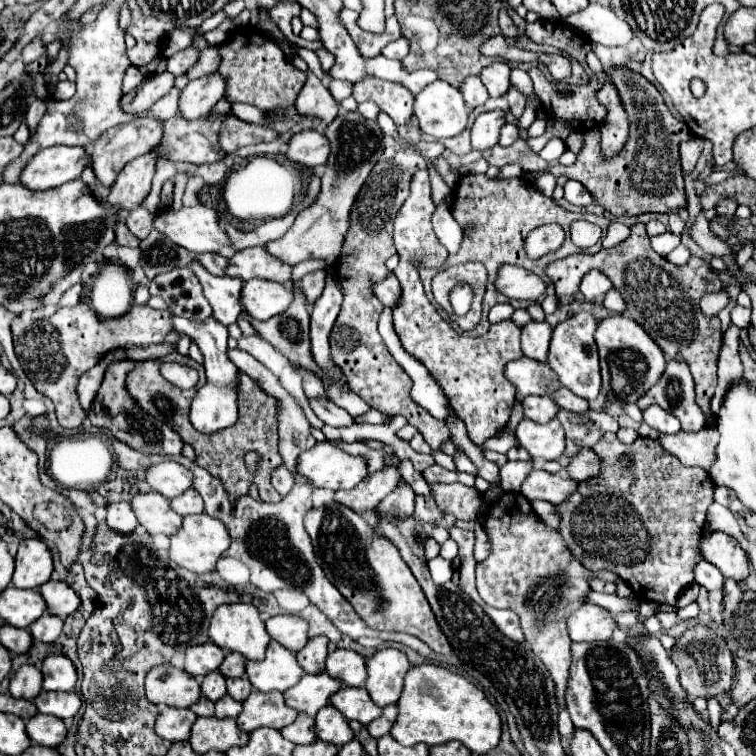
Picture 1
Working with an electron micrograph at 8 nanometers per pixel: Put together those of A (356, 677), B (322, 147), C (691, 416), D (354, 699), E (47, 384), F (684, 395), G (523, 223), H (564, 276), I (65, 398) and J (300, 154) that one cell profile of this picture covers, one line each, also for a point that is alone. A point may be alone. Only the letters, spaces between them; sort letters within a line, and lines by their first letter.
A
B J
C F
D
E I
G
H

